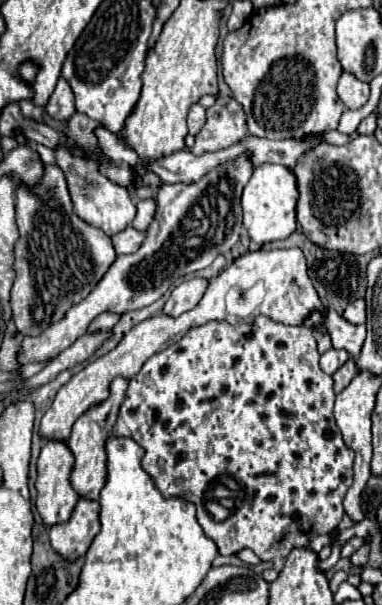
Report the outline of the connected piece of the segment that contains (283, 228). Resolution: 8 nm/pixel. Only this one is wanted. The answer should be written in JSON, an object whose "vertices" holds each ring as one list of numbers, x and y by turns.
{"vertices":[[272,163,256,167,242,193,244,229,248,237,258,245,290,237,296,229,296,199,298,199,298,189,290,167,280,167]]}

